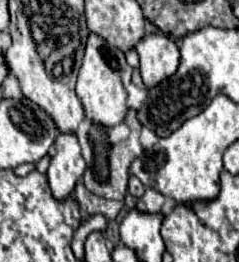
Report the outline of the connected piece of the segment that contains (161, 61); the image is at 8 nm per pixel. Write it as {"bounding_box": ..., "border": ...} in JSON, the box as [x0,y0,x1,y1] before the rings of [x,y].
{"bounding_box":[137,33,179,89],"border":[[[145,33],[137,43],[141,57],[141,77],[147,89],[171,77],[179,67],[179,47],[177,43],[163,33]]]}

